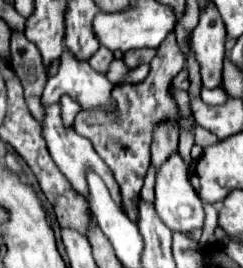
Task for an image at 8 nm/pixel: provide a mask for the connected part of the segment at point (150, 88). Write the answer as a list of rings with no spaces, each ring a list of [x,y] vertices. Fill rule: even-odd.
[[[175,34],[165,38],[165,44],[157,48],[157,56],[151,62],[149,76],[139,84],[121,84],[115,86],[111,92],[117,110],[107,112],[105,108],[91,108],[81,110],[73,122],[73,128],[77,134],[91,140],[97,154],[103,158],[103,162],[111,168],[119,188],[121,188],[121,202],[125,206],[125,212],[129,218],[137,220],[137,196],[143,186],[143,178],[149,170],[149,146],[153,140],[153,130],[161,122],[175,122],[179,126],[181,112],[177,102],[169,94],[171,80],[185,68],[185,56],[181,54]]]

